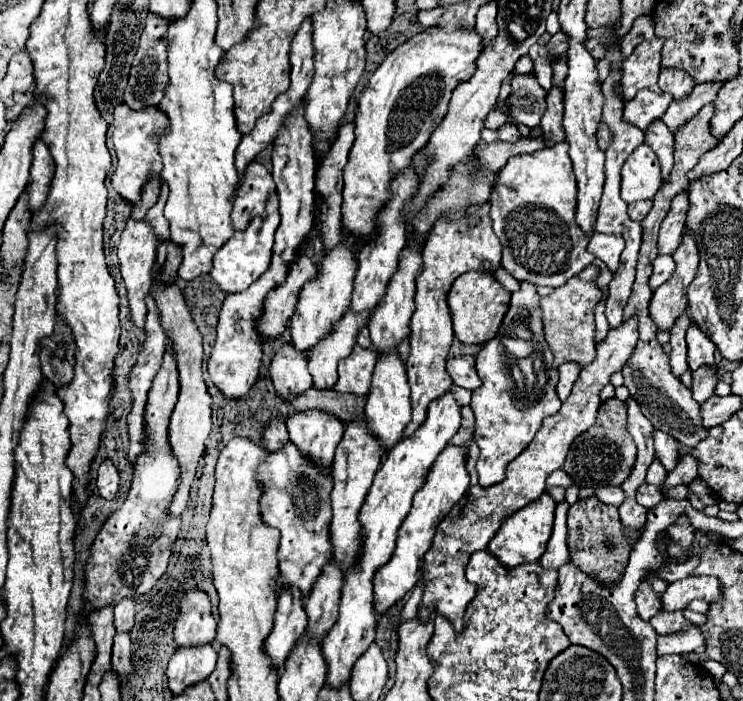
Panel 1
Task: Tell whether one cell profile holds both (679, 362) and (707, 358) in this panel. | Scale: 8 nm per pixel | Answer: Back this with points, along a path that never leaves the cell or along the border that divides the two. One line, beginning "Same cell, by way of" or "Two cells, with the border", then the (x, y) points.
Two cells, with the border (690, 370), (689, 361), (687, 360), (688, 348), (686, 341), (686, 333), (692, 321)

